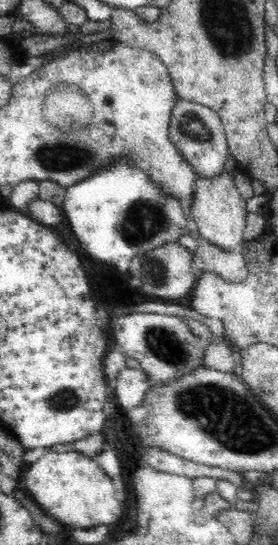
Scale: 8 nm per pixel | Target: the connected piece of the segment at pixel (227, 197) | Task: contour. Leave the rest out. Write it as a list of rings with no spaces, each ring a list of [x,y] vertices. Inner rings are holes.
[[[226,170],[220,176],[212,176],[212,178],[198,178],[196,180],[196,194],[192,200],[192,216],[198,224],[198,232],[204,240],[208,240],[210,244],[216,244],[218,248],[226,250],[226,252],[240,252],[242,242],[244,242],[244,228],[246,228],[246,216],[248,212],[248,202],[244,200],[244,196],[240,194],[234,176],[230,176]]]

